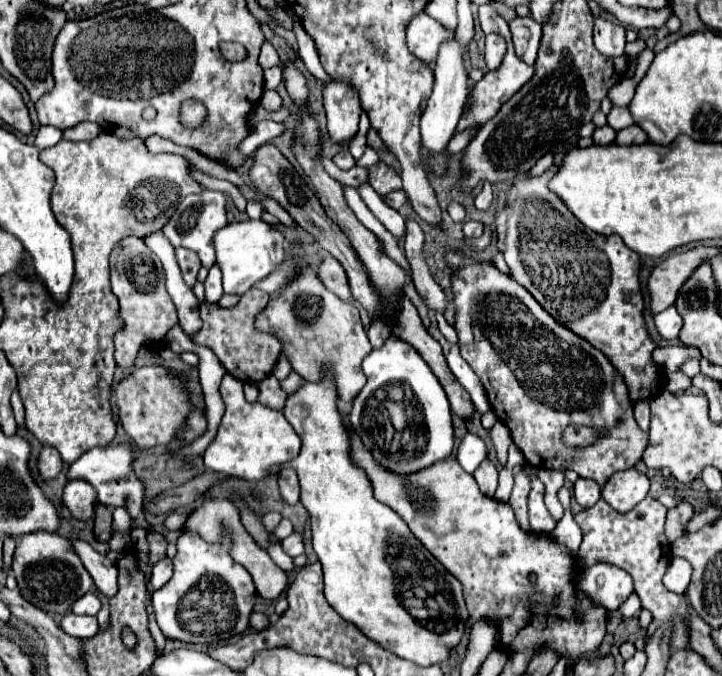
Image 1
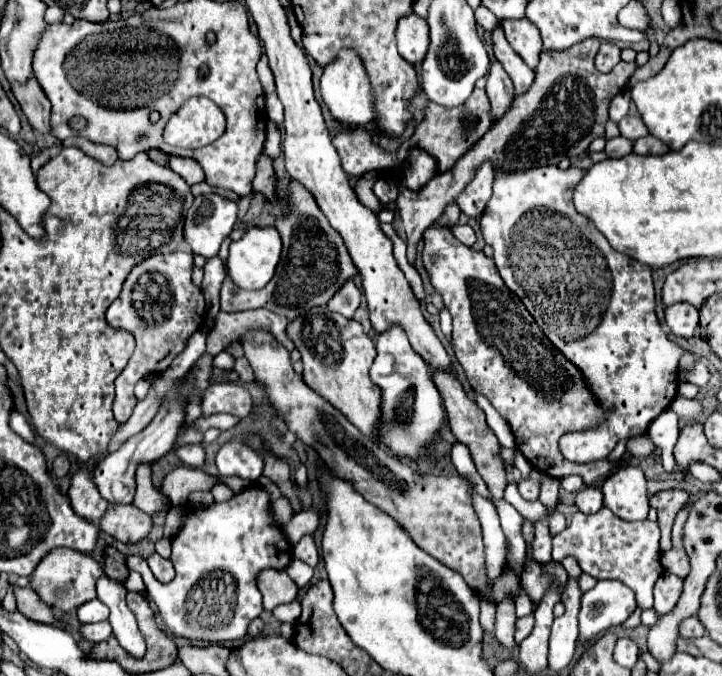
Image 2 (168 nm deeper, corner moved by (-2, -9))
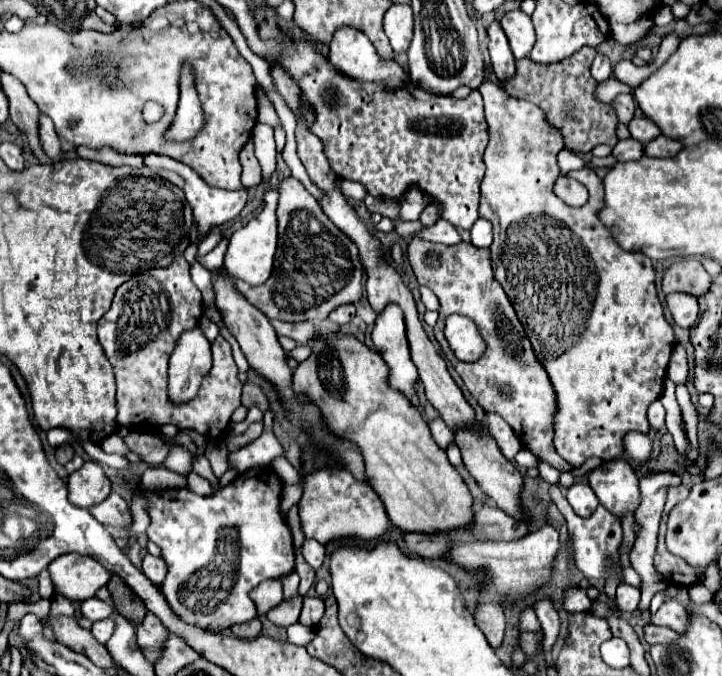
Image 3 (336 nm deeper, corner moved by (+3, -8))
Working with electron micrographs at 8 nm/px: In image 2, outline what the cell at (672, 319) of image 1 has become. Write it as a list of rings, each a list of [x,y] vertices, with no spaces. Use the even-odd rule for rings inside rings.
[[[679,302],[679,304],[669,306],[665,316],[667,316],[667,324],[675,336],[689,338],[695,334],[697,324],[699,324],[699,308],[697,306],[691,306],[687,302]]]

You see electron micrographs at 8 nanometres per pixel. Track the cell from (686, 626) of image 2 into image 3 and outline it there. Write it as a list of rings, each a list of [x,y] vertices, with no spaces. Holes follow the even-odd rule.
[[[668,601],[652,615],[652,623],[662,625],[662,627],[670,627],[676,633],[684,633],[690,625],[690,617],[688,617],[688,611],[680,603]]]

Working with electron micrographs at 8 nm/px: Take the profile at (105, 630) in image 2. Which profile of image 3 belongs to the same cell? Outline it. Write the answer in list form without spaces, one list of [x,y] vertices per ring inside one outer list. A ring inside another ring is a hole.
[[[102,619],[102,621],[96,621],[96,623],[92,623],[92,635],[100,641],[100,643],[106,643],[108,639],[110,639],[110,635],[112,635],[112,629],[114,629],[114,625],[112,625],[112,619]]]

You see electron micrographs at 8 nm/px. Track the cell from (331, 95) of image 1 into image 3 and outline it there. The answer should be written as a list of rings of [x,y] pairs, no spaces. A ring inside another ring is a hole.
[[[340,27],[330,43],[330,53],[328,53],[328,61],[334,65],[334,69],[358,83],[382,83],[386,91],[396,91],[400,87],[406,85],[406,71],[396,63],[396,61],[384,61],[380,59],[380,55],[376,53],[374,45],[368,41],[368,37],[364,37],[364,33],[360,33],[358,29],[352,27]]]

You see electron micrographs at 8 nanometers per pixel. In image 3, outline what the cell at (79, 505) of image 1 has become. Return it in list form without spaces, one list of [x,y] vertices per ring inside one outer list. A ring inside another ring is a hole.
[[[86,461],[82,469],[68,477],[68,499],[76,507],[92,507],[110,495],[110,481],[96,461]]]

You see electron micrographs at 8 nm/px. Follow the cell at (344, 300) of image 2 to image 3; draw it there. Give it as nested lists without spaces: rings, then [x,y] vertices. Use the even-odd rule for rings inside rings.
[[[344,303],[344,305],[340,305],[338,309],[334,309],[334,311],[328,315],[328,319],[334,321],[334,323],[338,323],[338,325],[346,325],[346,323],[354,317],[354,313],[356,313],[354,303]]]

